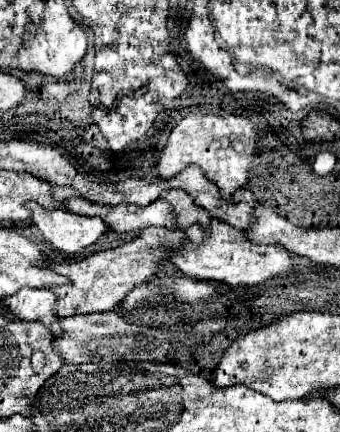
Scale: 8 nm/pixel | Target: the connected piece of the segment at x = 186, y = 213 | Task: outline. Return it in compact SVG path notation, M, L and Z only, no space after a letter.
M165 190L163 198L167 202L173 204L175 208L175 216L177 216L177 224L199 224L203 230L209 228L211 224L211 214L201 210L201 206L197 206L189 194L185 194L185 190Z

